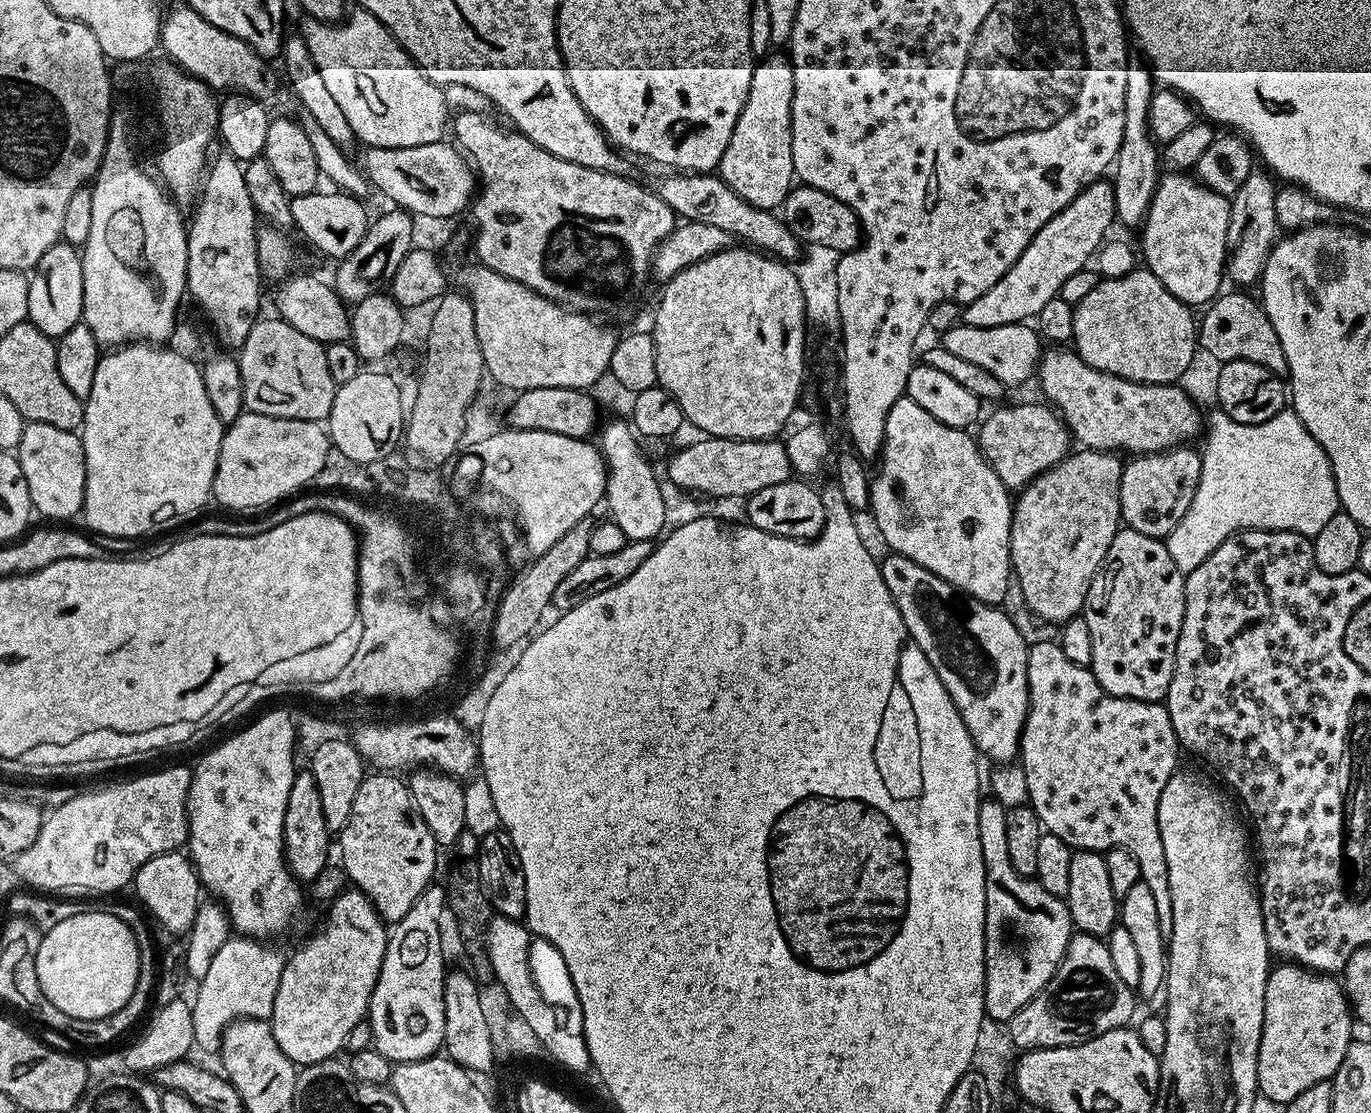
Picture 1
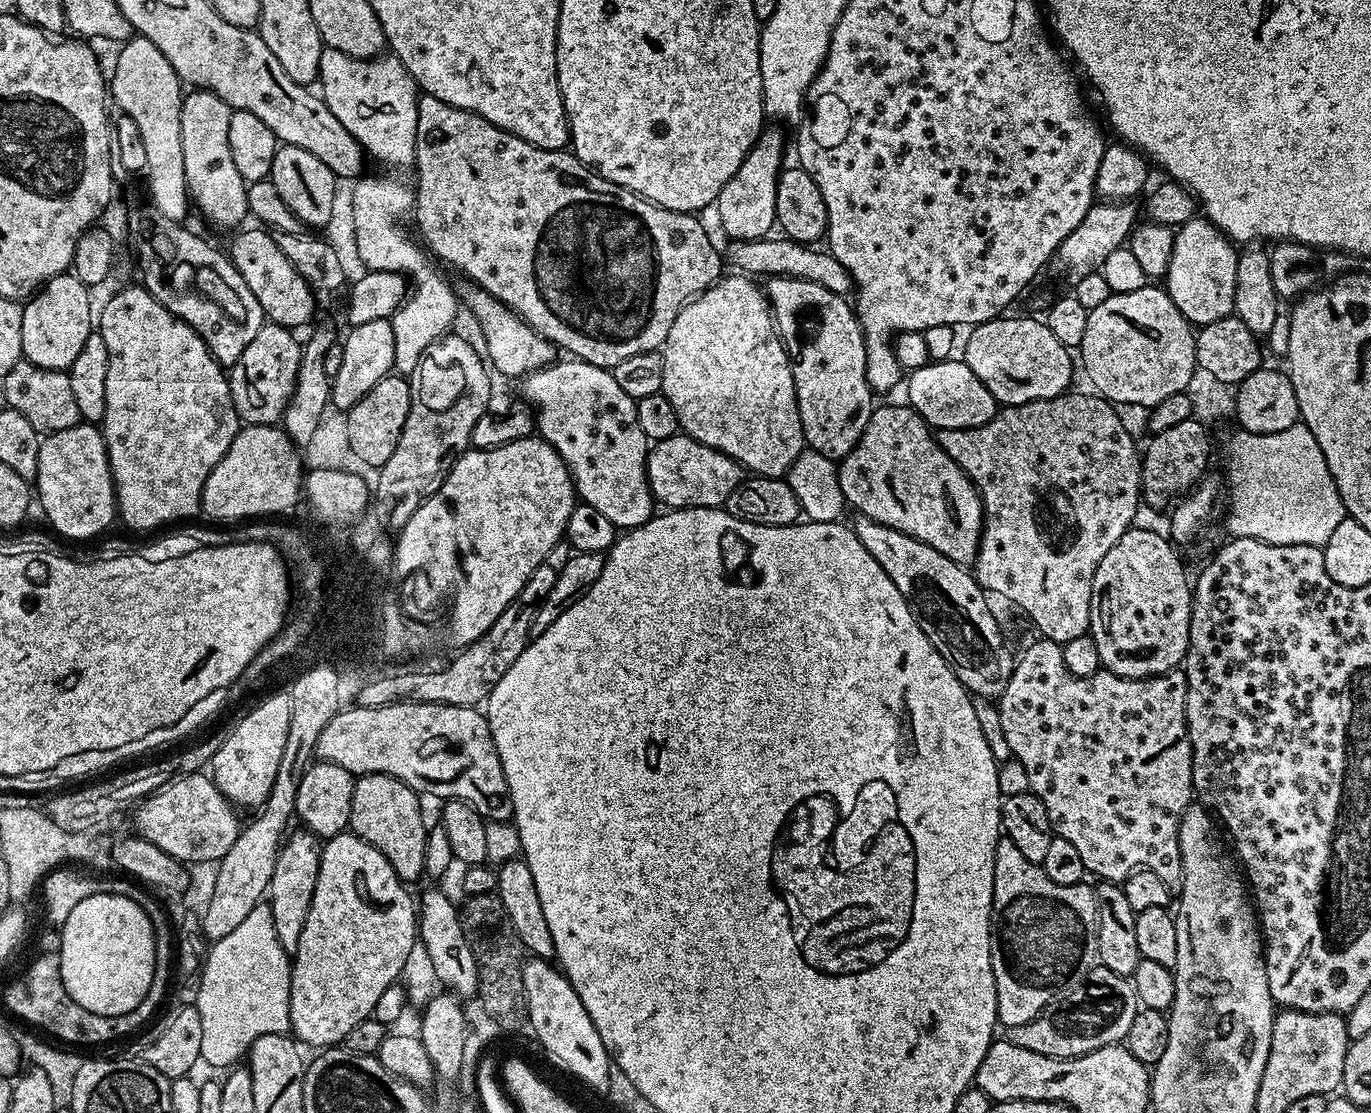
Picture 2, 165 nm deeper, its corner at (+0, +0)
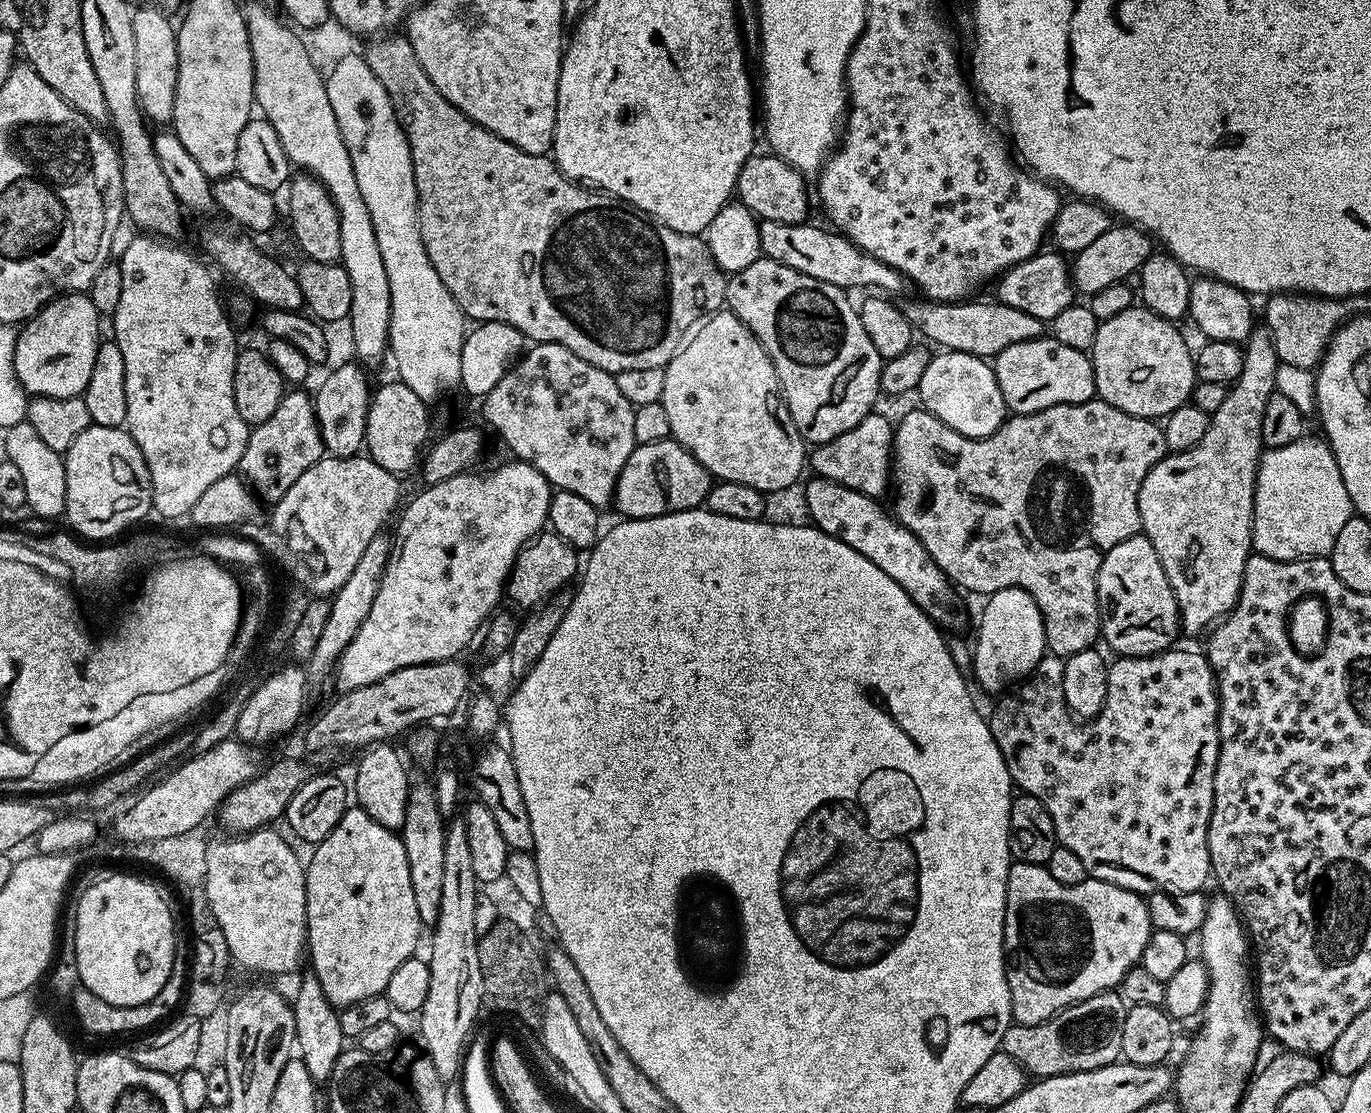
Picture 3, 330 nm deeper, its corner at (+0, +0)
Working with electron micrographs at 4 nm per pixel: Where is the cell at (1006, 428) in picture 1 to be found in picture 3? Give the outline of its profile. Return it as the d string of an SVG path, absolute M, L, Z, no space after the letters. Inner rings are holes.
M1093 398L1081 404L1050 406L1046 410L1025 416L1009 415L1003 426L994 430L994 434L986 438L970 438L958 434L958 430L950 430L946 422L934 418L934 414L917 406L912 413L906 414L894 424L890 484L894 492L896 488L896 497L893 498L892 504L890 503L890 512L898 523L906 526L910 534L914 534L914 538L918 538L918 542L922 542L922 546L926 546L932 561L947 574L953 585L961 589L969 588L972 592L984 592L983 594L991 594L1003 588L1026 590L1026 594L1030 594L1034 602L1038 602L1038 610L1044 619L1047 651L1051 655L1067 658L1078 654L1078 650L1093 647L1101 639L1096 575L1107 552L1114 550L1118 542L1126 542L1126 538L1137 535L1141 531L1138 490L1148 471L1164 459L1167 452L1163 427L1155 419L1126 414L1099 398Z

